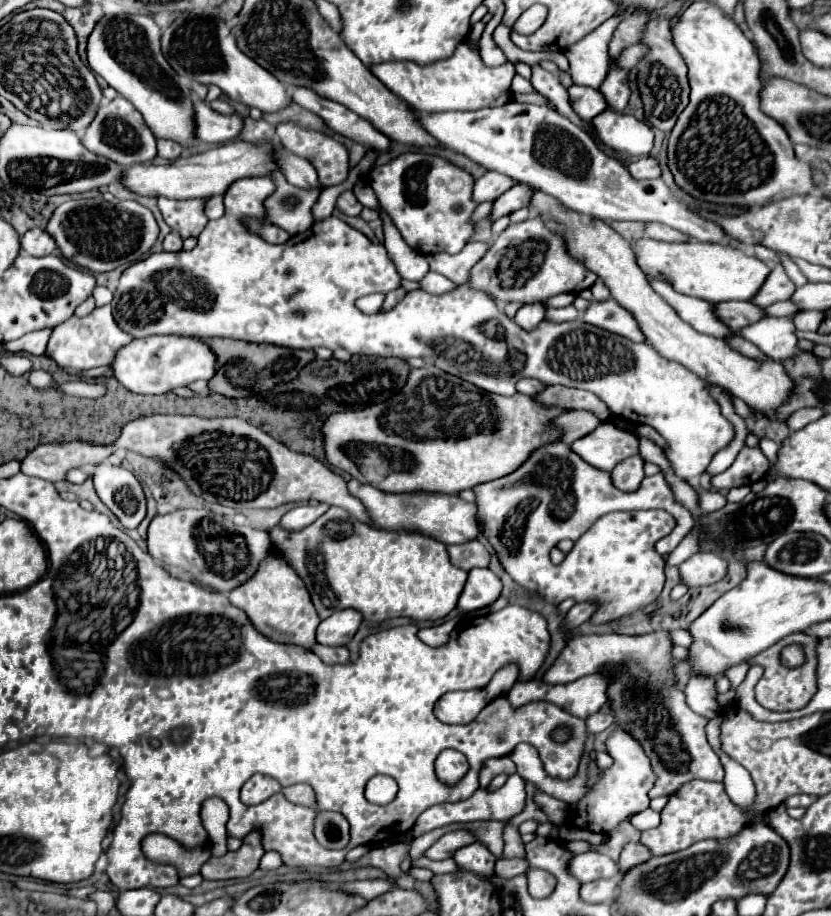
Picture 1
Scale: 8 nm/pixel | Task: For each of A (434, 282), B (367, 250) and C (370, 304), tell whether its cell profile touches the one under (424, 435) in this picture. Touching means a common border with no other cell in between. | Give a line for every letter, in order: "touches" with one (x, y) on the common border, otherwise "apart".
A: apart
B: touches (457, 376)
C: apart

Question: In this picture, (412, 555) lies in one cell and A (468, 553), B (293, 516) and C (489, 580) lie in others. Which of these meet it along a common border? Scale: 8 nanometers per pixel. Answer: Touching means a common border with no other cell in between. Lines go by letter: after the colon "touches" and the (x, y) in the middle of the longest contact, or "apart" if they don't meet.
A: touches (452, 562)
B: touches (305, 527)
C: touches (462, 590)

